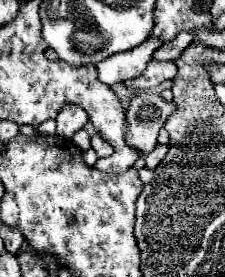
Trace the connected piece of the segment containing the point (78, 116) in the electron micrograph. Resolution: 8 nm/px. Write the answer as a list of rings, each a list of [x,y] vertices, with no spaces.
[[[66,105],[56,117],[56,133],[60,137],[72,139],[74,133],[86,125],[86,121],[88,121],[88,115],[84,113],[84,109],[76,105]]]

